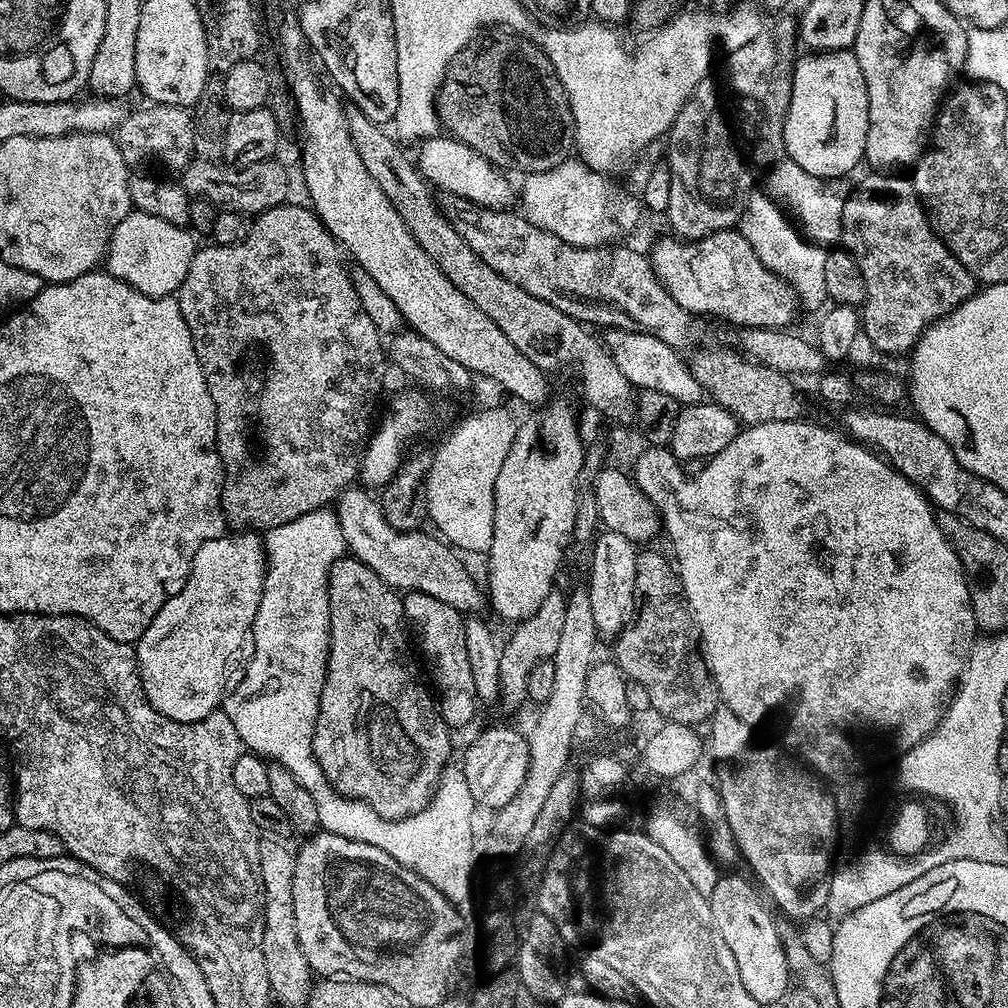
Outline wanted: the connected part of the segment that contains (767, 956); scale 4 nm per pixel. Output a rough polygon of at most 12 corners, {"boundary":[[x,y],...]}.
{"boundary":[[721,875],[706,900],[745,997],[779,1005],[788,956],[751,879]]}

